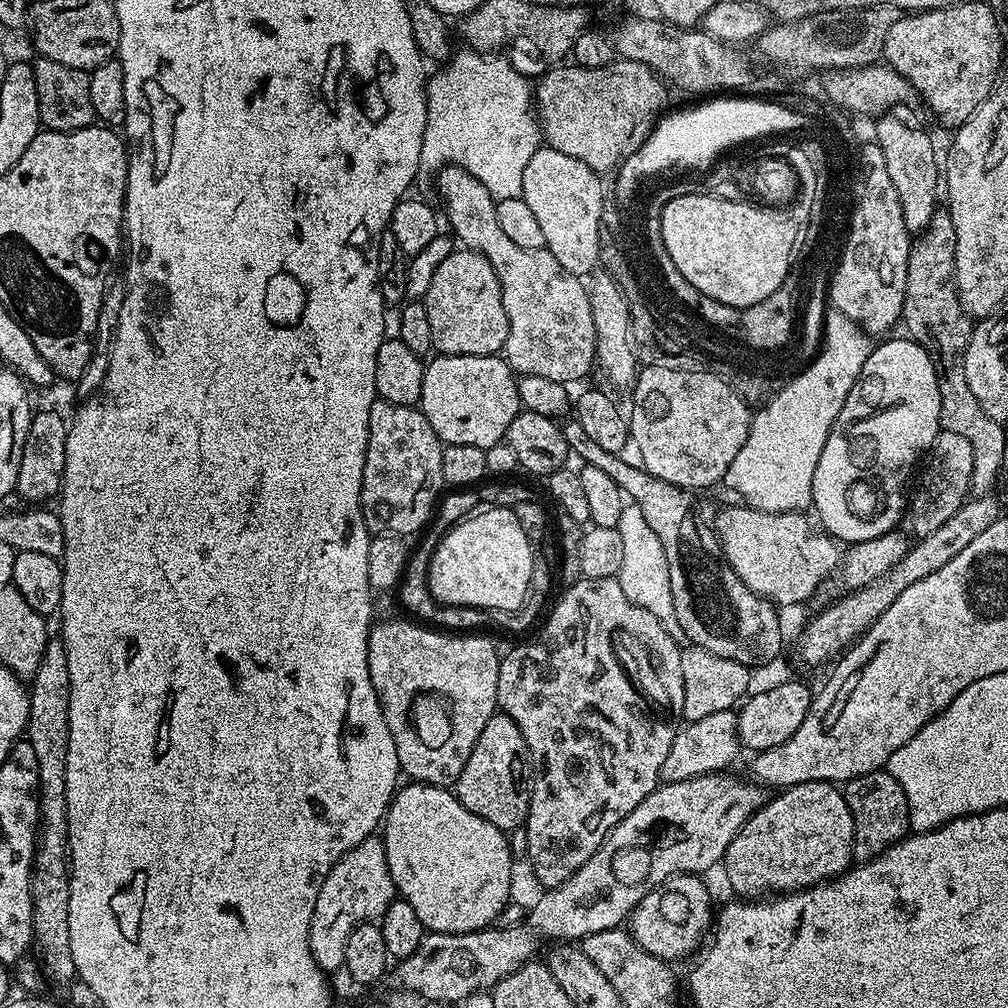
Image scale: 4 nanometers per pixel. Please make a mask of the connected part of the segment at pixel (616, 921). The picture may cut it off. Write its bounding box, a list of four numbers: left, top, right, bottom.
[396,771,765,1005]

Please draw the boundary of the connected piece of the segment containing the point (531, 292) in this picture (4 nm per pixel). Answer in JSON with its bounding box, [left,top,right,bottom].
[434,166,596,385]

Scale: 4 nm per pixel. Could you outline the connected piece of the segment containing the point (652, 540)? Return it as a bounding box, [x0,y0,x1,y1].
[616,503,684,642]

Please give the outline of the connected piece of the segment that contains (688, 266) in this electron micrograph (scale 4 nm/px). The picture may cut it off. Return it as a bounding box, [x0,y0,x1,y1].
[658,194,798,310]

